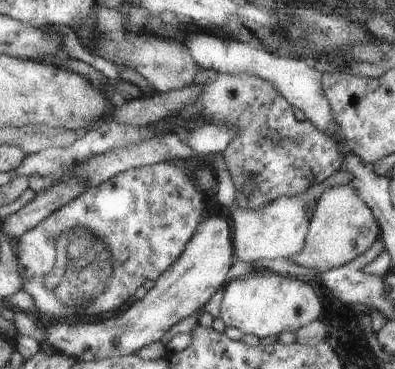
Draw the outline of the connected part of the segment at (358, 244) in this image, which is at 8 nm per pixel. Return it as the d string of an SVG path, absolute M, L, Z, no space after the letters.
M351 185L330 186L319 197L303 250L286 259L321 274L337 267L348 267L351 260L362 255L379 236L379 223L370 206L361 200L357 190Z

